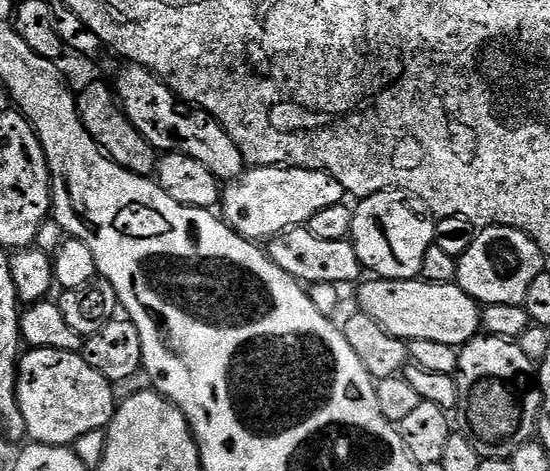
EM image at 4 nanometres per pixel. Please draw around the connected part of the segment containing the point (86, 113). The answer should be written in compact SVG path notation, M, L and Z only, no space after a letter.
M89 82L81 91L76 91L75 97L77 114L81 118L83 128L96 140L102 151L108 154L112 162L119 164L124 170L130 170L132 174L149 176L156 171L158 151L137 131L135 124L131 124L129 117L118 109L119 103L110 87L108 90L101 82Z

